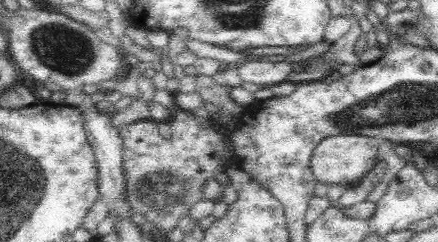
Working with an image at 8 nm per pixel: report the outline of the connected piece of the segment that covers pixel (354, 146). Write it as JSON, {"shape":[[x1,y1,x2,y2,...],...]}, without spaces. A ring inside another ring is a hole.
{"shape":[[336,135,324,139,311,157,311,169,315,181,321,181,326,185,356,184,359,179,368,174,377,161,379,143,376,138,368,138,362,135]]}

